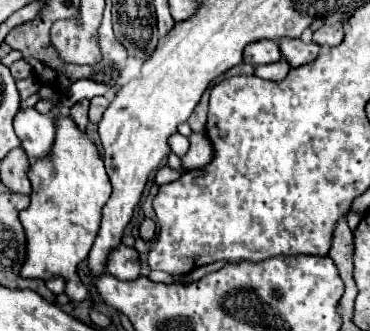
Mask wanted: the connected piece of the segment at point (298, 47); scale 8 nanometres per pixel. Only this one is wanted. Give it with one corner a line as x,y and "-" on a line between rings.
286,38
286,40
280,40
280,52
288,60
288,64
296,68
296,66
302,66
306,62
316,60
316,56
320,54
320,46
314,42
306,44
300,38
296,38
296,40

